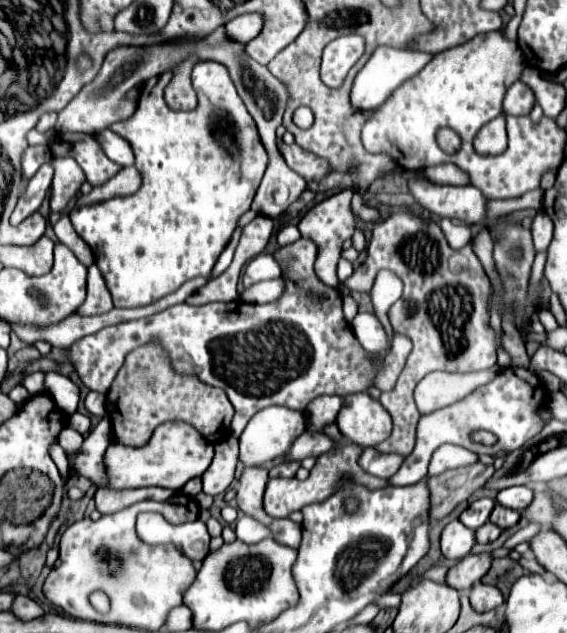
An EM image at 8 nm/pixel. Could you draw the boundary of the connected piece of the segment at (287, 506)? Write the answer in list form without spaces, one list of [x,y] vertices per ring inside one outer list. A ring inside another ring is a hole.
[[[348,442],[344,446],[336,446],[328,454],[318,456],[318,460],[316,460],[316,464],[310,470],[310,476],[306,480],[298,480],[298,478],[270,478],[266,494],[264,494],[264,510],[272,518],[288,518],[292,512],[302,510],[304,506],[308,506],[312,502],[322,502],[328,494],[332,494],[332,486],[336,486],[336,482],[340,482],[340,478],[344,478],[344,474],[352,474],[352,478],[356,478],[356,482],[360,482],[362,486],[368,486],[368,490],[386,488],[388,486],[386,480],[376,478],[372,474],[364,474],[364,470],[360,470],[358,458],[360,458],[362,452],[364,452],[362,446],[352,446],[352,442]]]

